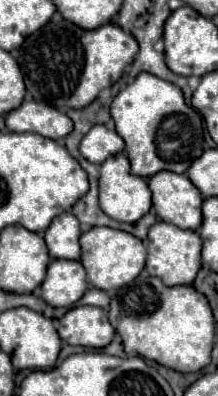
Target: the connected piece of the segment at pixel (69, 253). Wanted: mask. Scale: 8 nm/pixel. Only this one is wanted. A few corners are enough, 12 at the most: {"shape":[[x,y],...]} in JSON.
{"shape":[[60,214],[44,232],[52,258],[80,258],[80,222]]}

